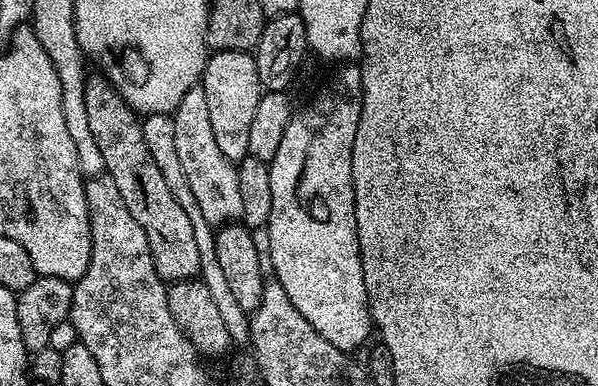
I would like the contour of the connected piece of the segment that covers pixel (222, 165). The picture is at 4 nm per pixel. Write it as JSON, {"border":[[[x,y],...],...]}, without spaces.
{"border":[[[202,84],[195,85],[177,103],[173,114],[173,127],[177,146],[177,155],[181,167],[185,167],[185,179],[189,179],[189,187],[201,207],[201,215],[205,215],[205,223],[213,227],[229,225],[238,222],[241,218],[241,190],[237,184],[236,162],[225,159],[225,154],[217,147],[215,136],[213,136],[213,122],[209,119],[209,102],[205,99],[205,91]]]}

